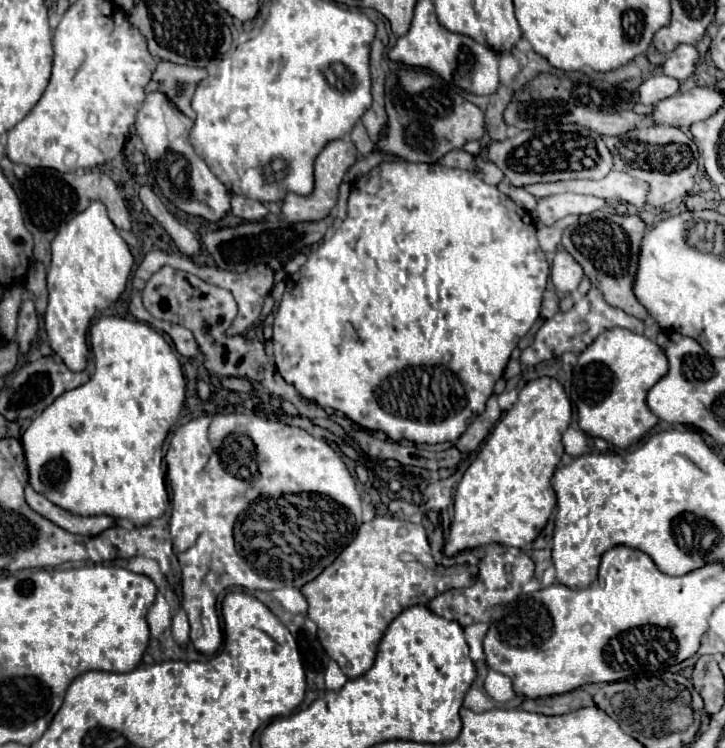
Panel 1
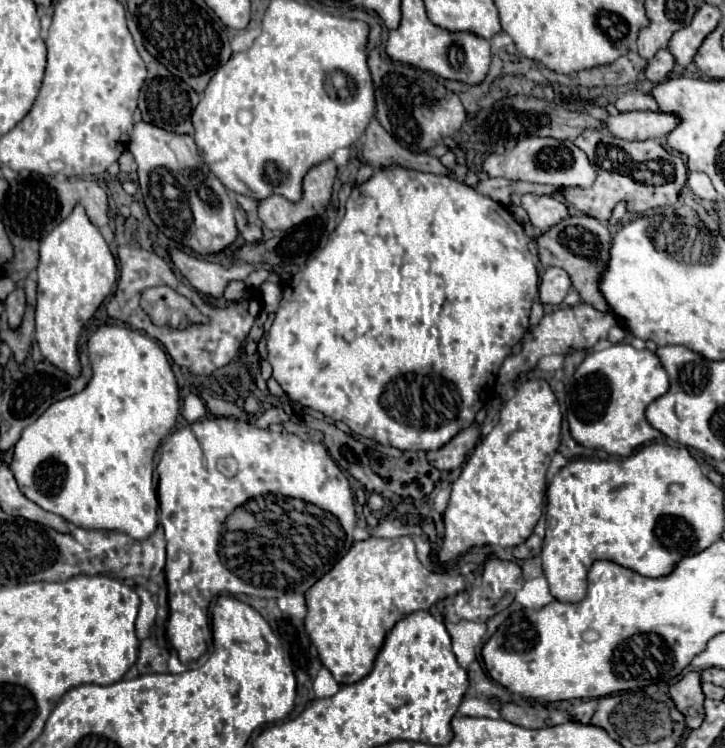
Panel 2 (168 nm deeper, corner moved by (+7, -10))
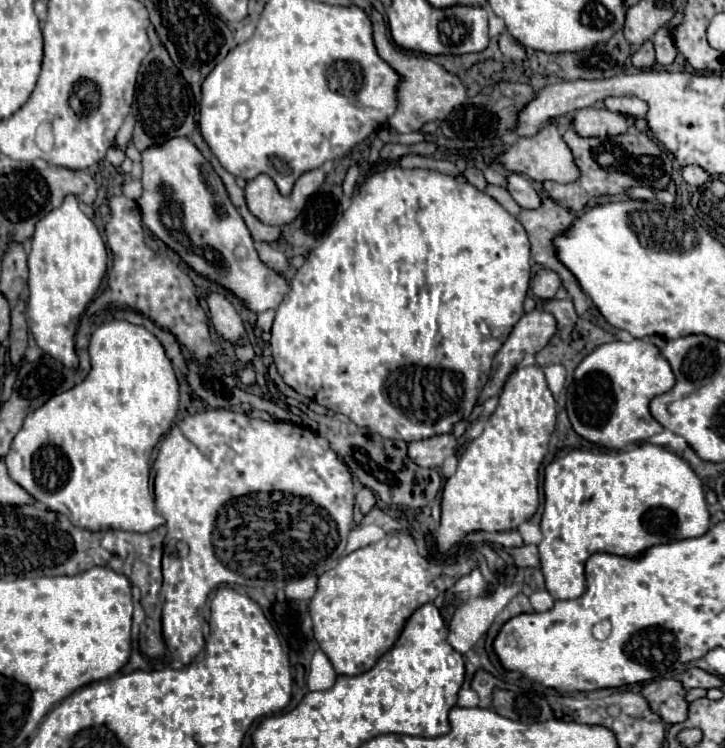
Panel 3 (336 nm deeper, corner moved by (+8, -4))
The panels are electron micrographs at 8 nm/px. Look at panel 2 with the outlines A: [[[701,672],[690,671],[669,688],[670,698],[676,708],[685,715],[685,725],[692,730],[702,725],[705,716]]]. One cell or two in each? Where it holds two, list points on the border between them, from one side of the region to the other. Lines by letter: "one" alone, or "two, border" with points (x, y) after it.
A: one

